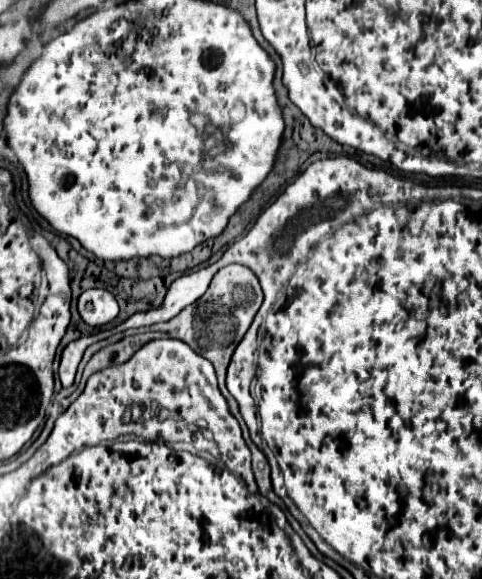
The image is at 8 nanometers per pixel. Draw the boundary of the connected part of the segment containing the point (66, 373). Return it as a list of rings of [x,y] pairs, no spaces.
[[[99,331],[95,335],[85,335],[85,337],[79,337],[77,341],[71,341],[65,349],[63,349],[63,355],[61,355],[61,365],[59,365],[59,379],[63,383],[63,387],[71,387],[73,385],[73,379],[75,379],[75,373],[77,373],[77,367],[79,367],[79,361],[85,353],[85,349],[101,339],[107,337],[107,331]]]

